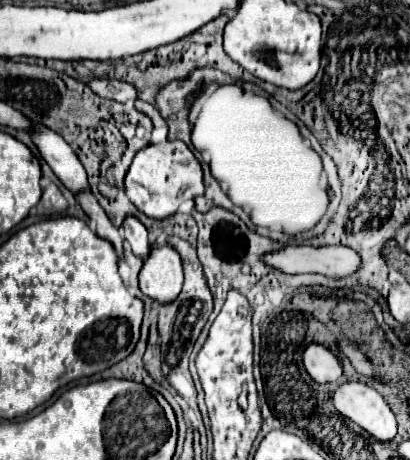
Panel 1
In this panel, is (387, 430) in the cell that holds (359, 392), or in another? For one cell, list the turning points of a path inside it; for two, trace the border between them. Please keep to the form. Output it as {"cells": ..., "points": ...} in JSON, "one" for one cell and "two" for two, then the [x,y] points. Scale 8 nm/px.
{"cells":"one","points":[[370,412]]}

